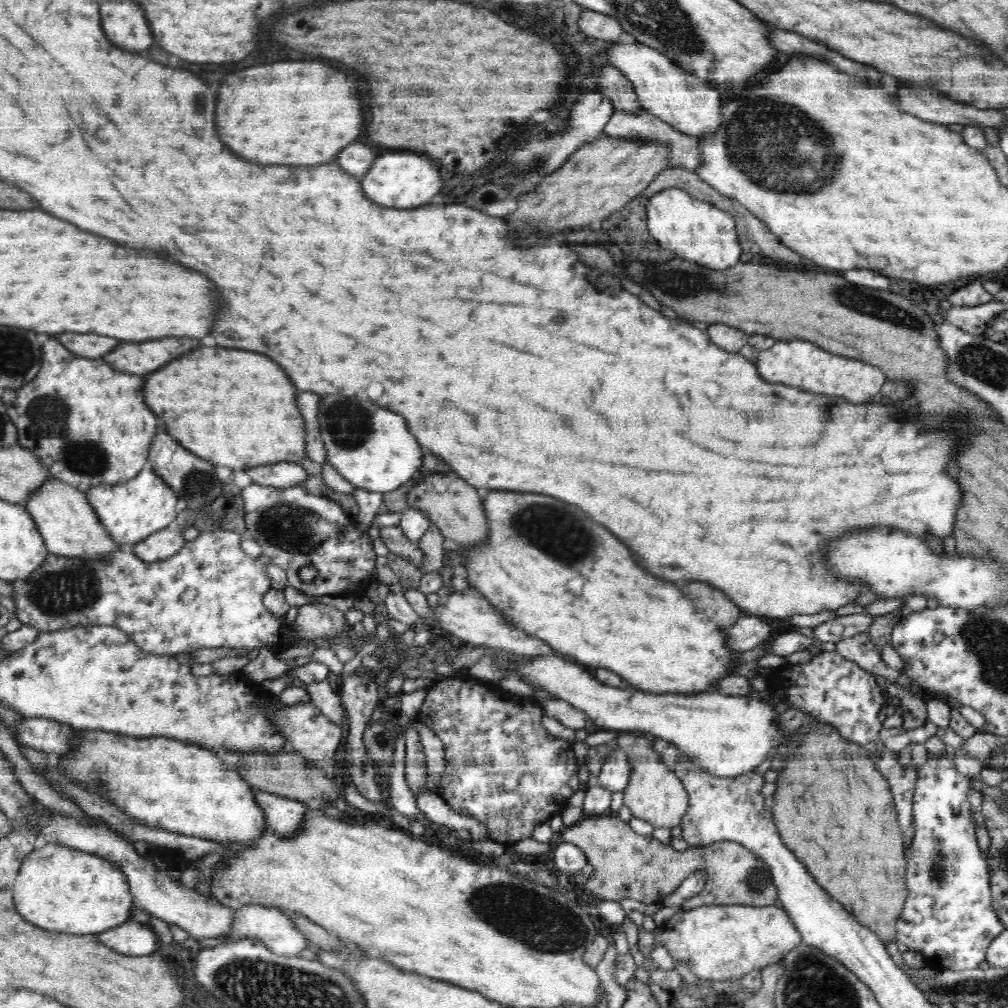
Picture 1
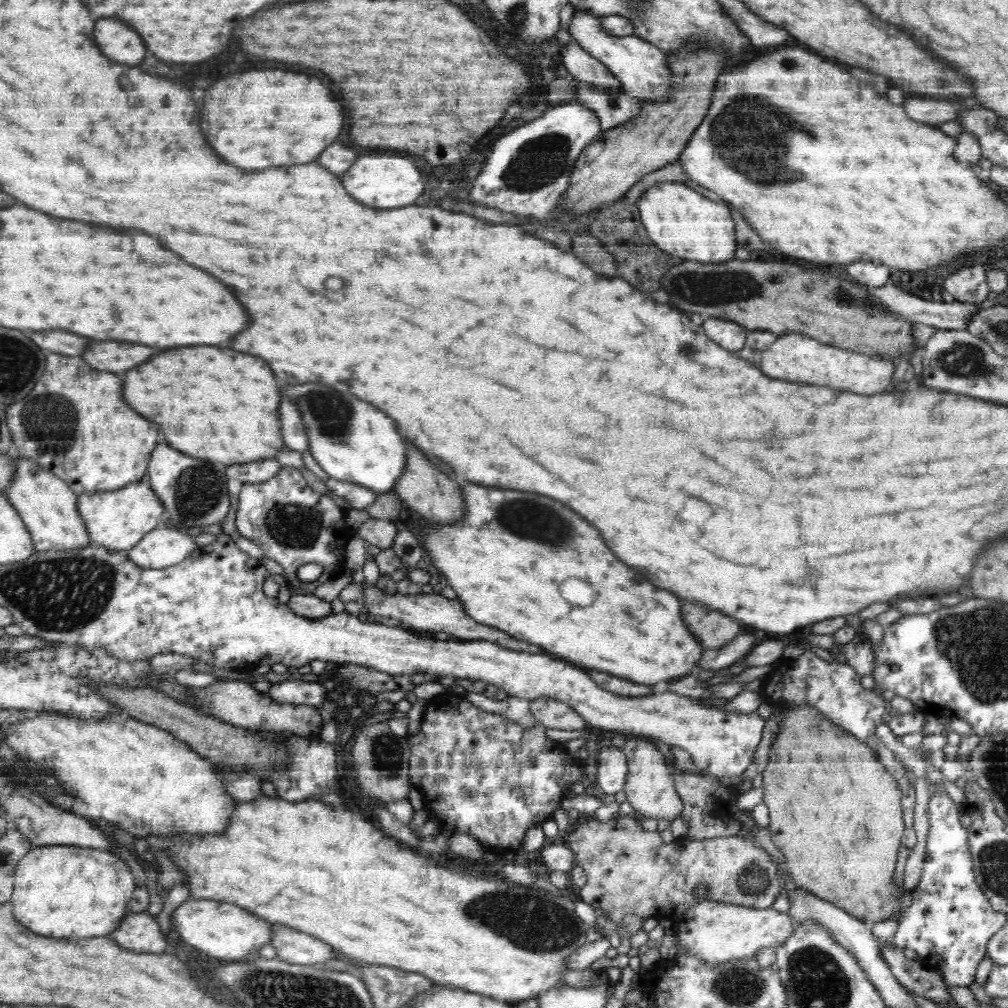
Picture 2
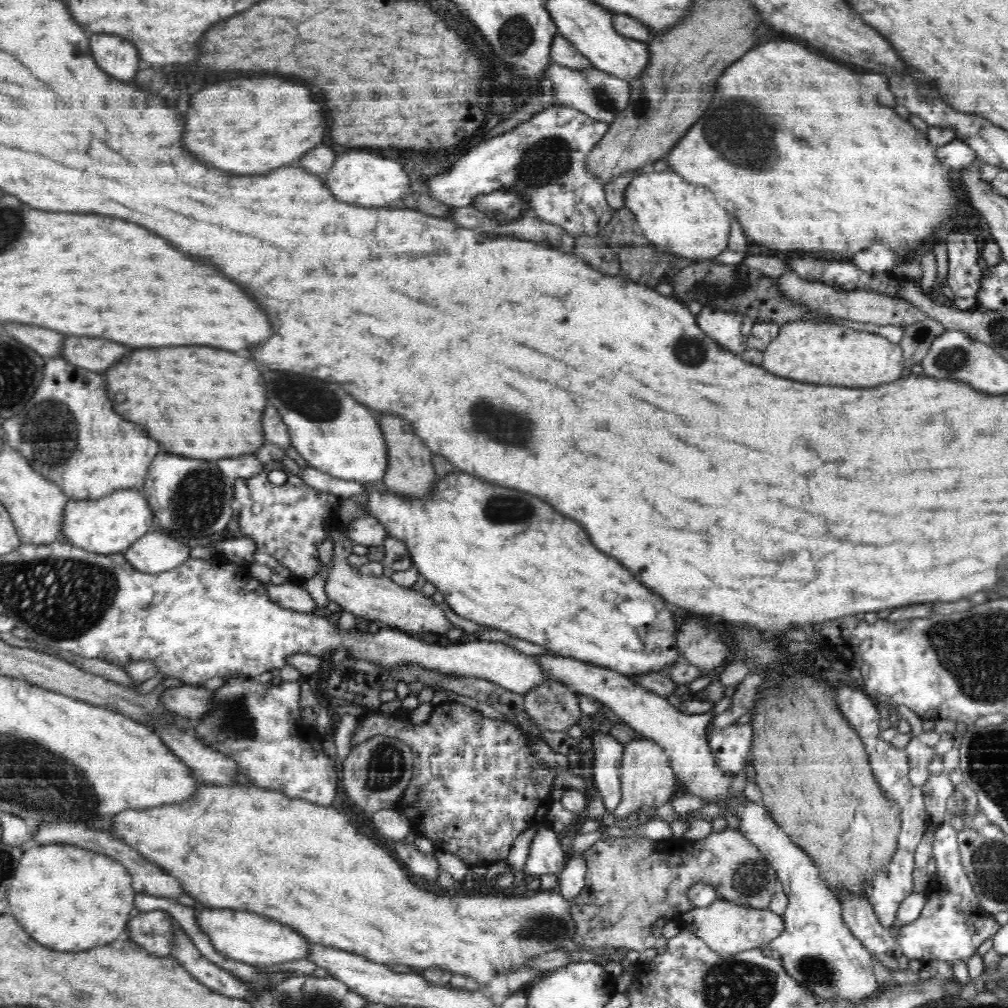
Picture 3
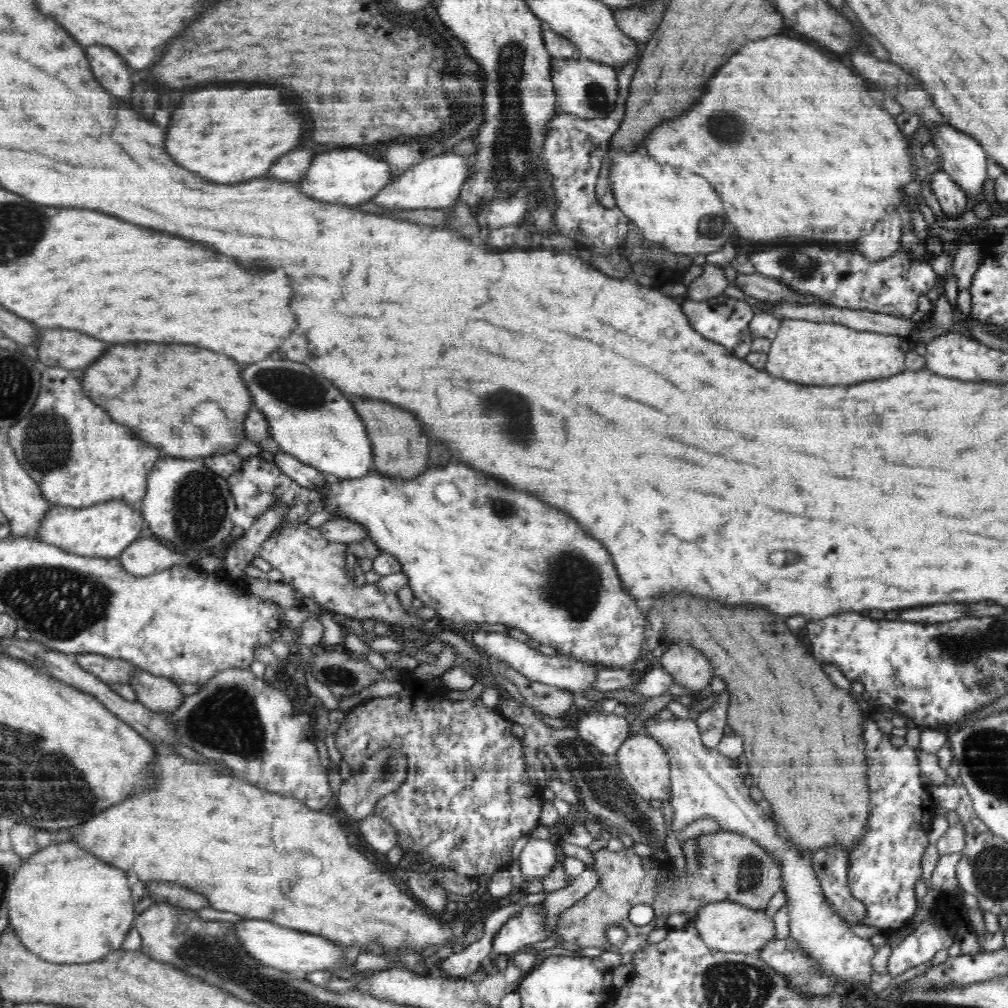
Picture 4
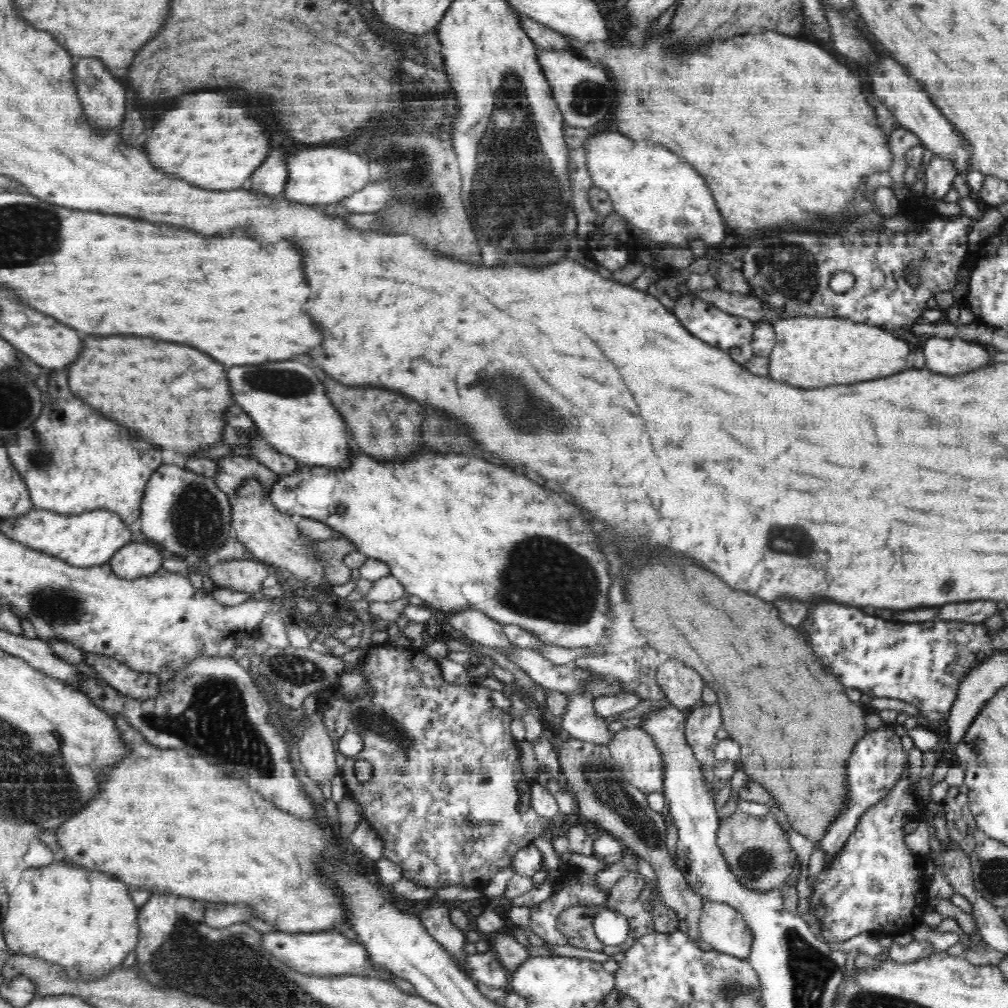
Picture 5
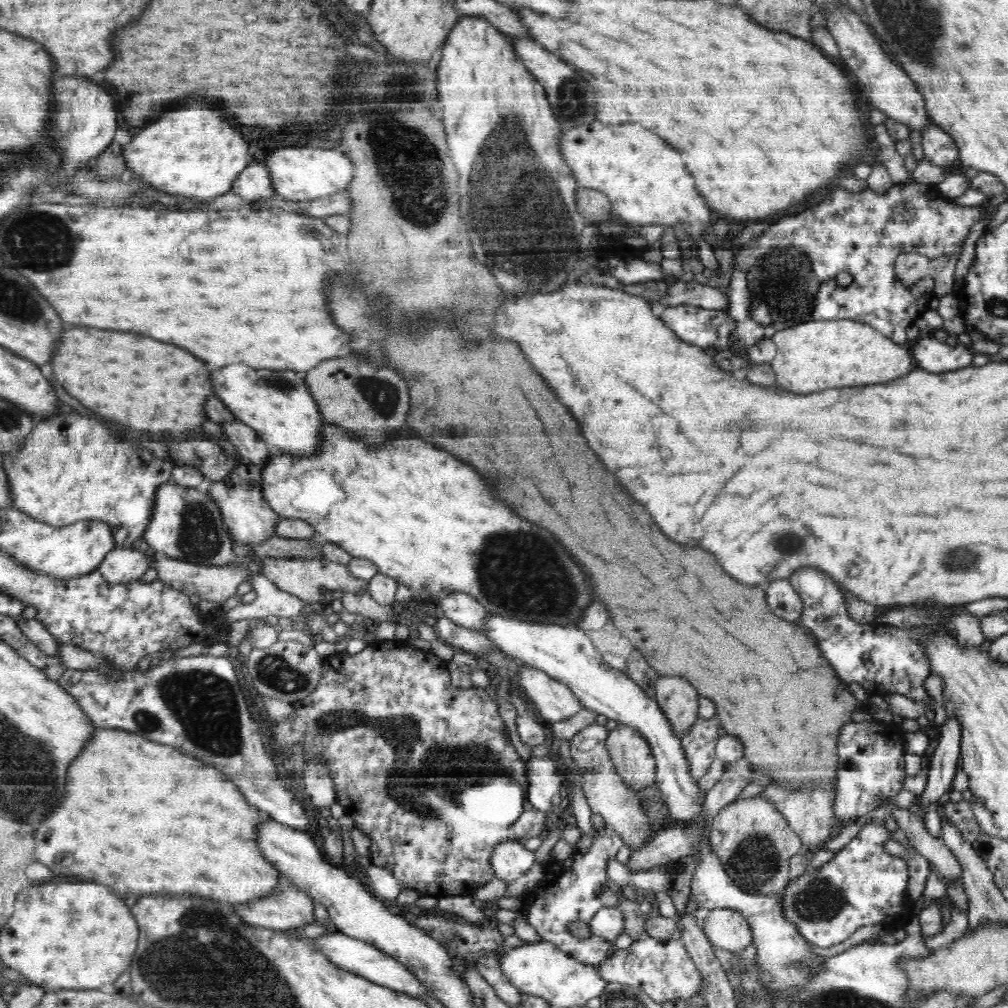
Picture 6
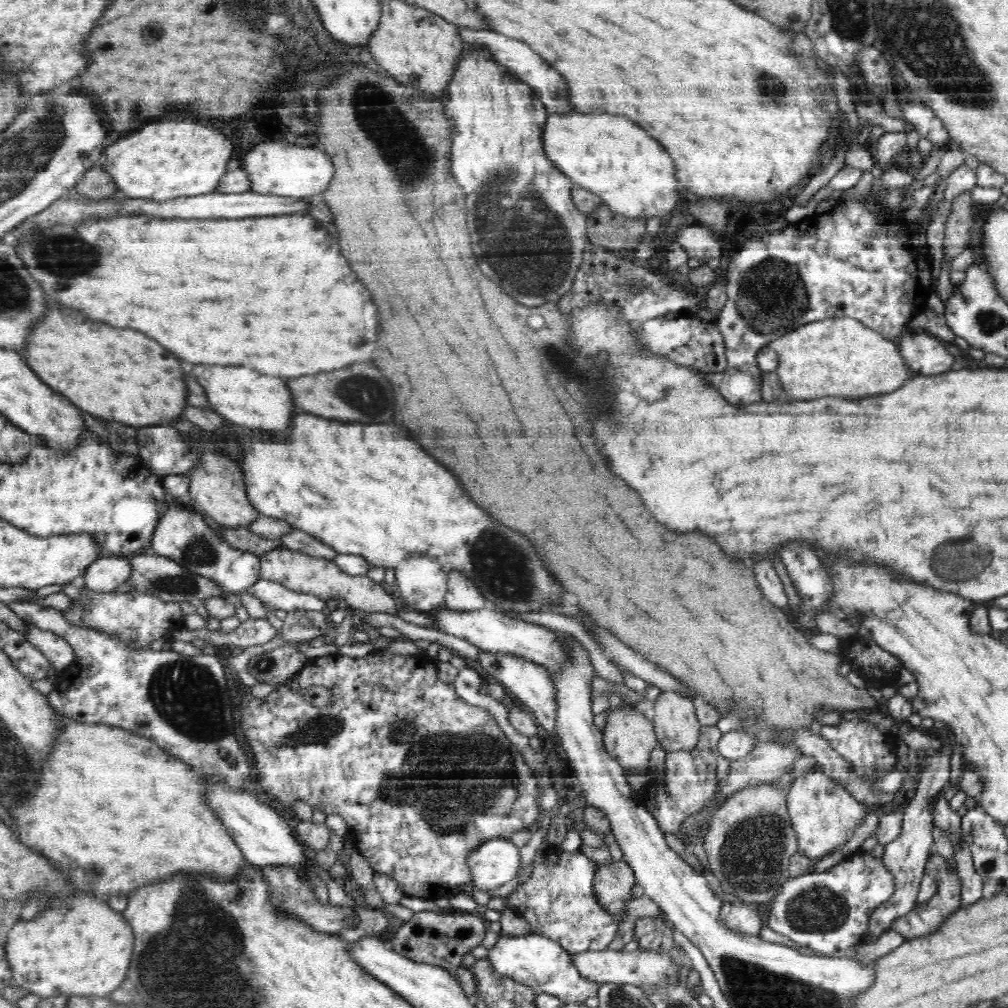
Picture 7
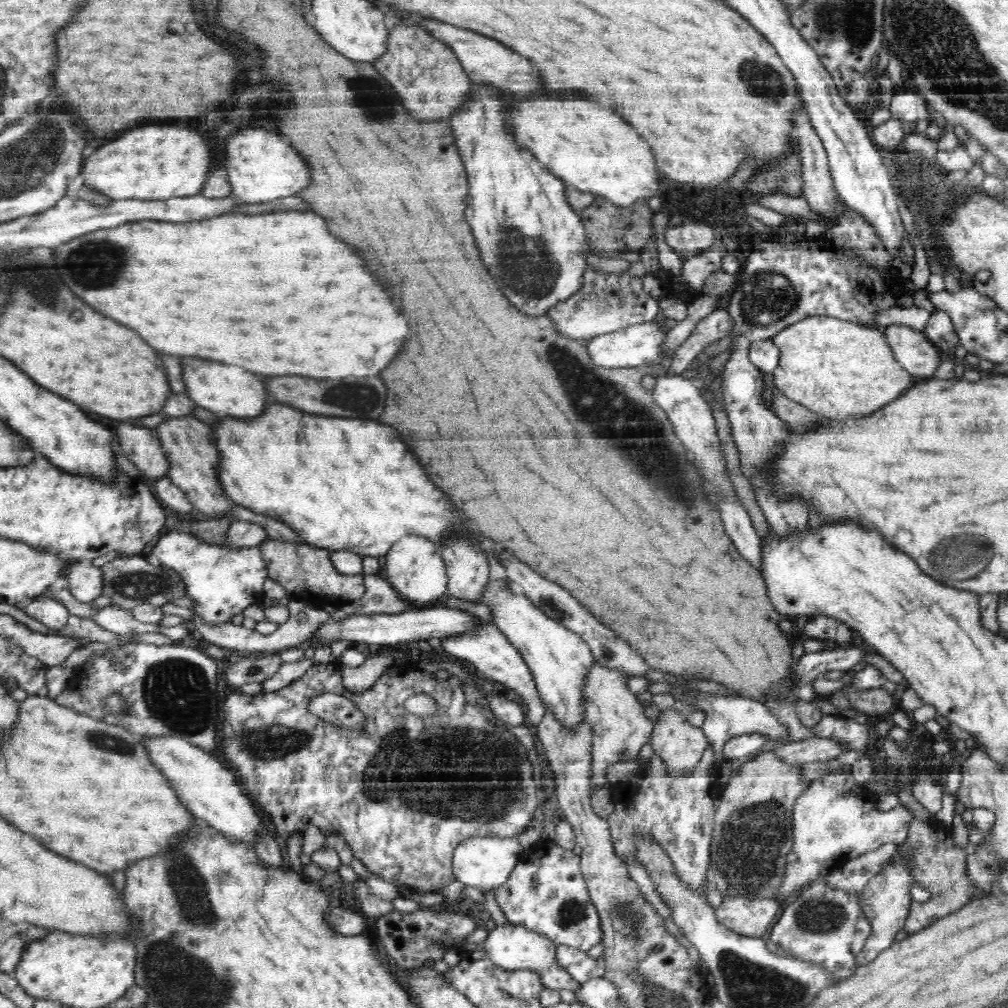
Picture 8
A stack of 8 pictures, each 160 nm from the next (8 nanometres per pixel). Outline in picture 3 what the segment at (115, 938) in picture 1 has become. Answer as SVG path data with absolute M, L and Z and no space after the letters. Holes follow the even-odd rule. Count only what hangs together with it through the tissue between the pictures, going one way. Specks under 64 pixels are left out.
M161 910L141 912L130 918L125 925L123 937L132 940L156 956L168 956L170 942L174 940L174 922L170 913Z

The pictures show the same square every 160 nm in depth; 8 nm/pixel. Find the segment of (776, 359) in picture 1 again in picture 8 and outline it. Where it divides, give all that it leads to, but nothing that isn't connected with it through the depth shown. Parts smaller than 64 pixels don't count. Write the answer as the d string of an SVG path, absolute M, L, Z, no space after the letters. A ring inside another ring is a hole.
M813 316L783 328L772 339L780 349L778 366L772 372L775 386L815 414L852 418L850 412L872 412L872 408L896 398L915 379L896 360L883 332L872 326L832 316Z

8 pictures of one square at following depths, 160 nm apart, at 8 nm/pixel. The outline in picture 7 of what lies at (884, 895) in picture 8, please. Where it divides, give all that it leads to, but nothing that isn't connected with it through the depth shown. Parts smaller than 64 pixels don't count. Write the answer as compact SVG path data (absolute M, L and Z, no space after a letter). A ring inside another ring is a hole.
M943 743L941 749L927 754L927 762L924 769L921 770L922 774L916 790L902 801L905 811L902 820L902 832L900 832L900 836L896 837L896 840L885 847L882 858L883 864L886 865L888 871L892 872L895 877L895 891L892 893L891 898L871 916L866 932L870 943L876 942L881 934L891 930L894 920L906 916L917 905L916 895L918 894L920 882L922 882L922 876L925 874L925 864L934 849L932 838L934 824L931 816L931 804L938 796L943 794L949 784L949 762L952 750L947 743Z

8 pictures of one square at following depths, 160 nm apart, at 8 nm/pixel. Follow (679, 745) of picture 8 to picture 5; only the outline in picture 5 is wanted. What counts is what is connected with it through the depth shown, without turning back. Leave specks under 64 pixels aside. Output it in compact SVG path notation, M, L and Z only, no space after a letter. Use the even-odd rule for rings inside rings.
M668 660L659 666L656 680L668 703L676 709L690 711L700 705L705 684L693 668Z

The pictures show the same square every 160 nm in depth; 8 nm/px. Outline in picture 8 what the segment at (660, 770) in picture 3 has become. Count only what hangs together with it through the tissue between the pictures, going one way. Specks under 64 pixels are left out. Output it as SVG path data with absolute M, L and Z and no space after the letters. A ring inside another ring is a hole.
M592 666L584 693L587 694L588 724L592 724L592 791L607 787L609 769L614 763L630 763L637 759L640 748L649 742L655 724L646 717L643 705L628 689L628 673L604 667Z

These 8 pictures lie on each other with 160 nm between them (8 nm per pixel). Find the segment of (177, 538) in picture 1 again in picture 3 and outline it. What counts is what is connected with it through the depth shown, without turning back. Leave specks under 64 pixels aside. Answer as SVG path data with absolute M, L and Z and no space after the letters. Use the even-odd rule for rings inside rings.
M161 530L144 533L123 555L134 569L144 573L167 572L190 559L190 547Z

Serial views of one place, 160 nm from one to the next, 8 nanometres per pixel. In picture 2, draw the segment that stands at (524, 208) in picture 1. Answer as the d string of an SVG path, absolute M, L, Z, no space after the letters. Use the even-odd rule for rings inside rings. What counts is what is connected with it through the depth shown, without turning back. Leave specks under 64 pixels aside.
M688 48L686 52L682 50L678 54L665 52L665 55L675 78L672 98L664 104L641 102L643 110L640 116L636 116L634 120L630 120L630 122L624 123L620 127L614 127L607 131L602 130L595 140L586 149L582 150L576 164L573 165L572 172L569 174L565 192L559 198L559 200L562 200L562 204L554 206L558 206L560 210L570 210L570 215L588 215L588 212L598 210L598 206L602 206L606 202L614 202L617 198L620 198L645 174L670 165L670 162L666 162L666 160L674 161L674 158L678 159L682 154L694 131L700 126L704 117L708 115L713 90L718 81L718 76L722 74L724 64L720 64L720 54L716 54L714 51L699 51L697 48L692 48L692 50Z

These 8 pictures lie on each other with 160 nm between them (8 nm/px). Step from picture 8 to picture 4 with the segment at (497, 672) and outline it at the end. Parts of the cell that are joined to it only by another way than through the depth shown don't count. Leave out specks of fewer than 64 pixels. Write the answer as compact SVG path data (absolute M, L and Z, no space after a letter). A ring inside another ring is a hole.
M588 712L576 722L576 730L601 753L615 756L617 748L628 738L631 723L625 715Z

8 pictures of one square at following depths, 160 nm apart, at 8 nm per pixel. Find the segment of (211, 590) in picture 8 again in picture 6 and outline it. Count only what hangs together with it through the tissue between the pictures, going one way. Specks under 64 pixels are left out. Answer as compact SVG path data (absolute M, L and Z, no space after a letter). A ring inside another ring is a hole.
M168 481L158 485L143 539L158 555L162 554L180 561L191 561L198 565L237 564L247 569L253 579L261 574L259 560L251 558L247 553L237 553L233 546L234 540L229 536L223 523L218 504L203 487L170 485Z

